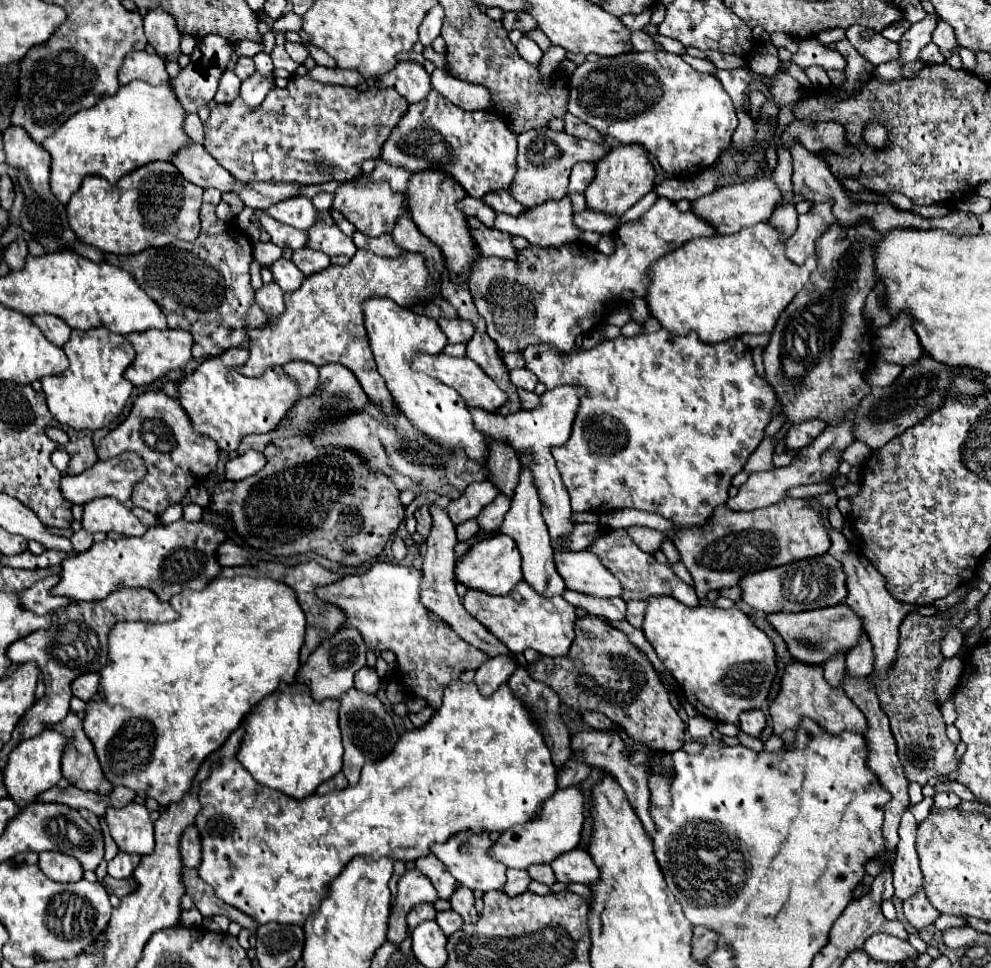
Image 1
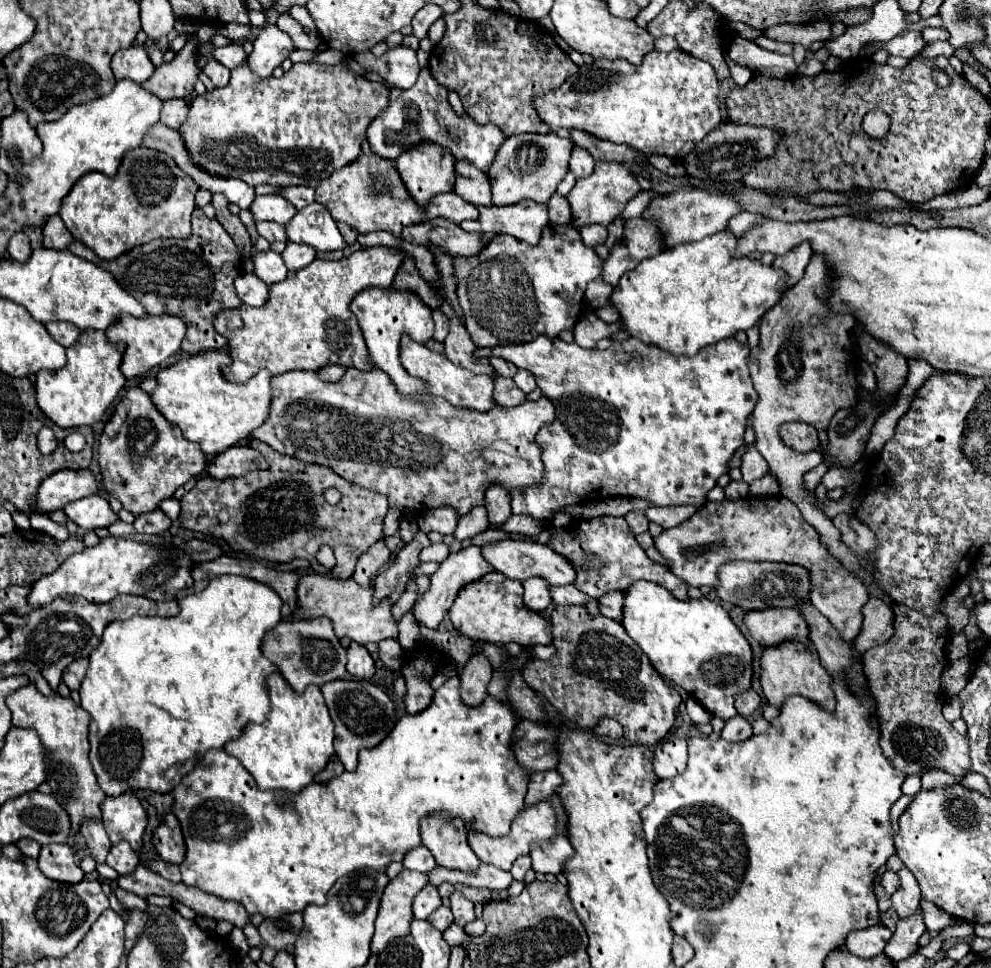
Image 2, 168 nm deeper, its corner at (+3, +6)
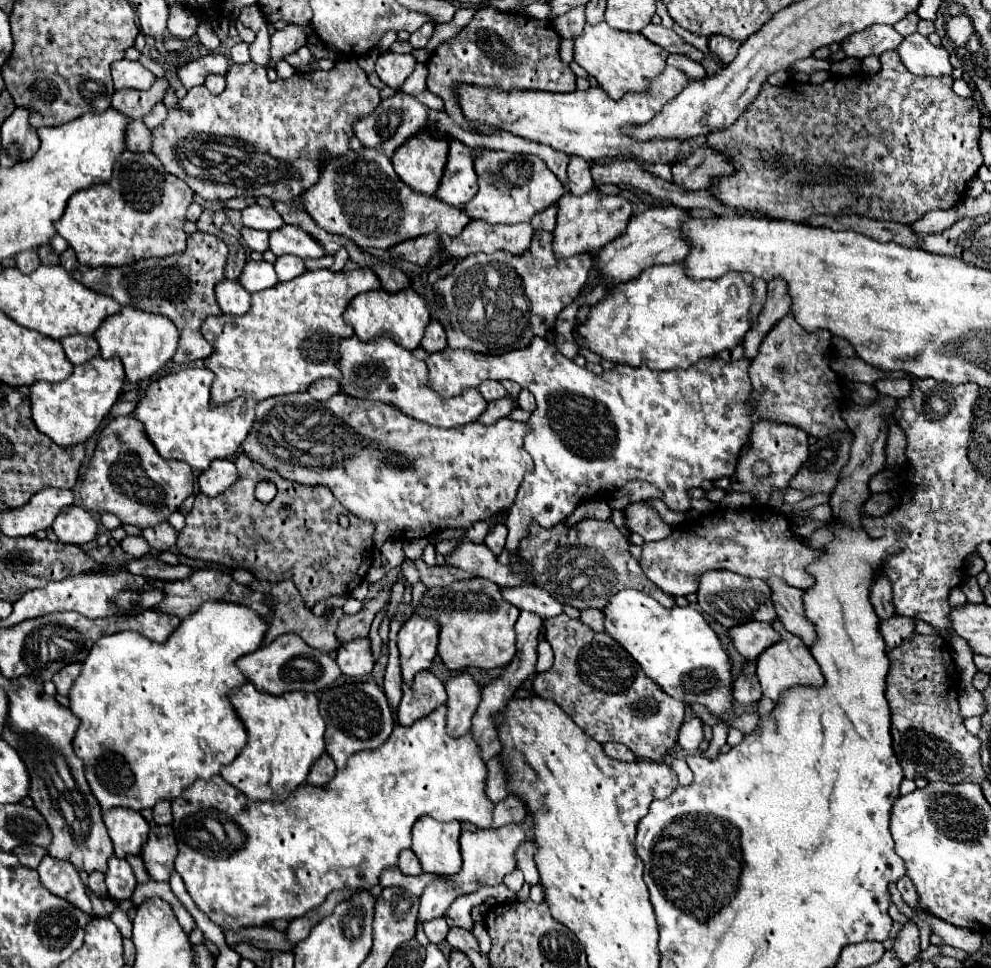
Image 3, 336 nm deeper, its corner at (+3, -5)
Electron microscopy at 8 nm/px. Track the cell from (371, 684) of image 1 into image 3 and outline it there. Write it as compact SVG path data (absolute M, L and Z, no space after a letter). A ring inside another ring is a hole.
M352 639L348 643L340 645L336 663L344 675L350 677L368 677L374 667L372 651L370 651L370 639Z

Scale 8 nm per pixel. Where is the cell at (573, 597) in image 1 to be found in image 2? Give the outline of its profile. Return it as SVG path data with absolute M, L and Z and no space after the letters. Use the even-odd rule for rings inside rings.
M552 586L552 600L562 606L570 606L570 604L586 606L592 598L588 598L588 594L580 592L576 586Z

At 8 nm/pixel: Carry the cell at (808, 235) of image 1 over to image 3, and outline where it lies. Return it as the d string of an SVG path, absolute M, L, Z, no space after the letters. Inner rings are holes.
M774 279L768 283L768 295L766 295L766 303L758 315L758 321L752 323L752 329L748 331L742 347L744 347L744 357L746 359L754 359L758 353L758 347L762 343L762 339L766 337L766 333L784 317L788 315L788 287L780 281Z

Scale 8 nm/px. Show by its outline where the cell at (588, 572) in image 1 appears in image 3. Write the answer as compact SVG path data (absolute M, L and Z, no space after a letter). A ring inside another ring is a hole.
M460 541L452 553L446 557L446 565L454 565L472 575L494 581L500 587L516 587L526 585L526 567L522 567L520 575L514 575L508 565L500 565L496 555L484 543Z

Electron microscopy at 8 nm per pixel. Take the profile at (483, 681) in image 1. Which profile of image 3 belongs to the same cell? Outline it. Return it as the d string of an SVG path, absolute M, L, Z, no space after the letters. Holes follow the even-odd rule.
M460 673L446 683L446 693L448 693L446 727L448 733L460 737L470 729L470 719L480 703L480 687L474 677L470 677L468 673Z

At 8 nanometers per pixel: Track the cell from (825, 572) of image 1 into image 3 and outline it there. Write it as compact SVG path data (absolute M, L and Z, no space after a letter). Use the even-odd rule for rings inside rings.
M706 571L700 577L700 587L696 591L698 605L706 615L718 621L724 627L734 627L744 621L774 621L776 611L770 599L768 585L762 579L748 579L740 577L730 571Z

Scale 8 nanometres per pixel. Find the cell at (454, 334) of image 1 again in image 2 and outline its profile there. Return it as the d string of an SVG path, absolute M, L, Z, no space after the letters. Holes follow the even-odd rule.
M434 310L434 324L436 324L434 338L436 338L438 342L444 342L444 338L446 338L448 332L450 332L450 318L448 318L442 310Z

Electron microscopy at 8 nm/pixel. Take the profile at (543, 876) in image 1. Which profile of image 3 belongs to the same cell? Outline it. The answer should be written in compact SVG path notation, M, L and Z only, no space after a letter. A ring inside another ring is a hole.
M514 869L510 875L506 875L504 877L504 881L502 881L510 891L514 891L514 893L518 893L520 891L520 887L524 885L524 875L522 875L522 871L520 869Z

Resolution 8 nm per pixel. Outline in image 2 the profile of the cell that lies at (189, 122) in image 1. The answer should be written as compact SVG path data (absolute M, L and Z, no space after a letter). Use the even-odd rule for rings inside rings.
M166 100L164 108L162 108L162 122L174 130L180 128L180 124L184 124L184 120L188 118L188 104L184 100Z

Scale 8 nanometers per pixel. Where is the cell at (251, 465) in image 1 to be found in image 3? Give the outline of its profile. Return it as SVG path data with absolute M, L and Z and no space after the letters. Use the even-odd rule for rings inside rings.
M218 459L218 461L212 461L210 467L198 475L198 487L200 487L200 493L208 497L216 497L222 491L226 491L236 479L238 479L236 465L228 459Z

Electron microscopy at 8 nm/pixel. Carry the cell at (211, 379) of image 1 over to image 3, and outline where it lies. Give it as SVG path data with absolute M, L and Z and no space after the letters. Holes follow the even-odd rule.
M190 367L160 377L148 385L146 395L132 413L144 425L146 437L164 459L184 461L196 471L204 471L214 459L232 457L254 423L256 401L252 397L238 397L210 409L212 379L214 375L206 367Z

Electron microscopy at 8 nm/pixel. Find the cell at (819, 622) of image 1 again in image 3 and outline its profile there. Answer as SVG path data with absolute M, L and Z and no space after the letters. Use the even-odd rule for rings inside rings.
M748 621L728 629L728 635L736 647L736 651L746 659L758 659L758 655L770 645L780 641L780 635L772 629L770 623Z

